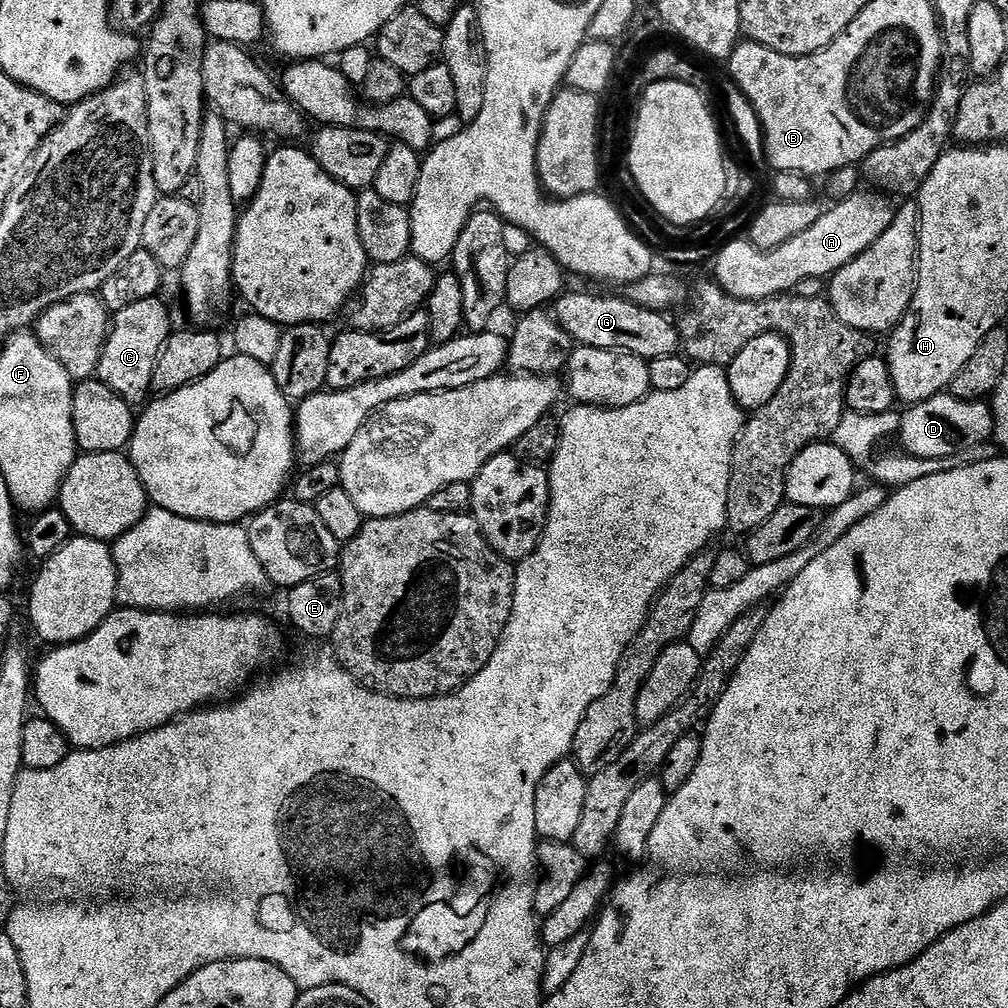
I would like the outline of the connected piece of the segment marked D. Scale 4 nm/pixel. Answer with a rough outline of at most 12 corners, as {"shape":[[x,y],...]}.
{"shape":[[950,394],[900,416],[914,458],[960,458],[994,436],[991,407]]}

